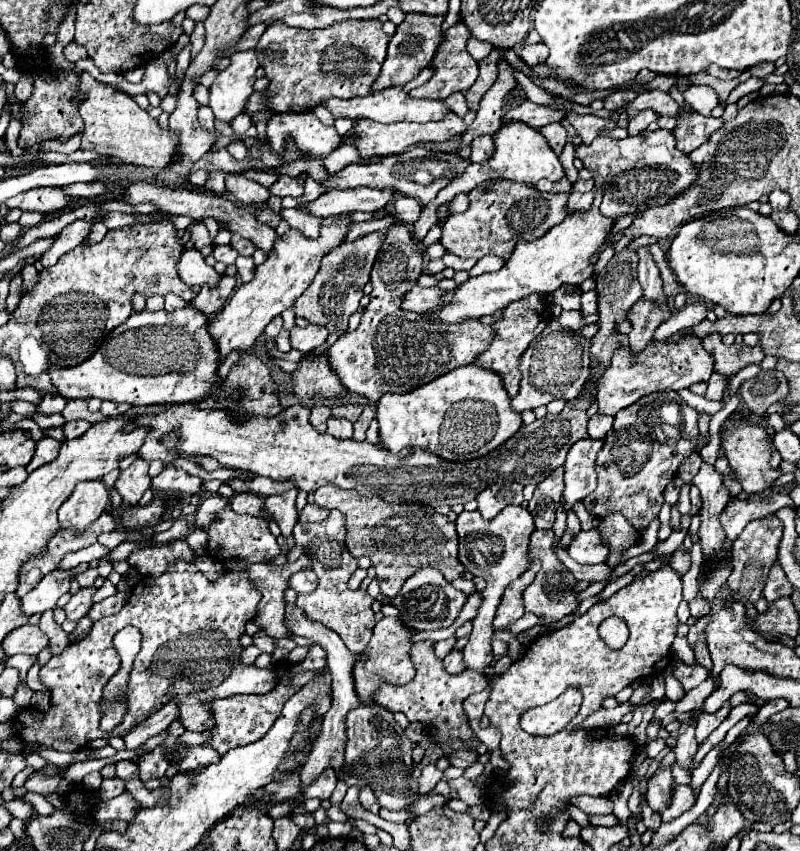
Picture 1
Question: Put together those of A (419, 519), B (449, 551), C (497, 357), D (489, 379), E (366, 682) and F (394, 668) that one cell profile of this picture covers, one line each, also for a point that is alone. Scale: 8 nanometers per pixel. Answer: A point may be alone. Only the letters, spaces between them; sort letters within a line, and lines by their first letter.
A B
C
D
E F

